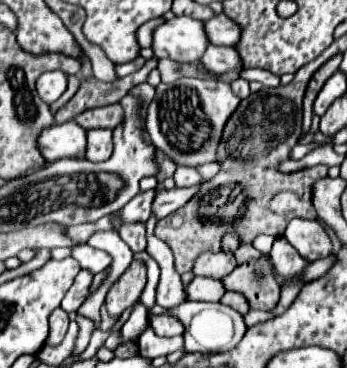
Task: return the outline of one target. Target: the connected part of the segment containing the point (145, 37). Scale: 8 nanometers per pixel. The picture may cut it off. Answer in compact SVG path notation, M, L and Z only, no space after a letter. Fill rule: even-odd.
M153 19L153 21L147 21L145 25L141 25L141 27L137 29L137 43L139 43L141 47L149 47L149 45L151 45L151 33L153 33L153 29L155 29L157 25L161 25L161 21L163 21L163 19Z

